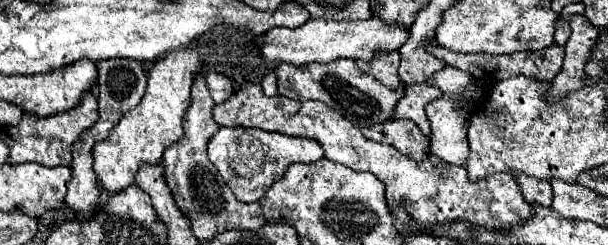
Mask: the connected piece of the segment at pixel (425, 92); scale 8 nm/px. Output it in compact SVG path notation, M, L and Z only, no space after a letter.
M412 84L406 86L406 96L398 102L392 118L408 118L418 124L422 134L430 136L430 122L426 118L424 106L432 102L432 98L440 98L440 90L432 84Z

